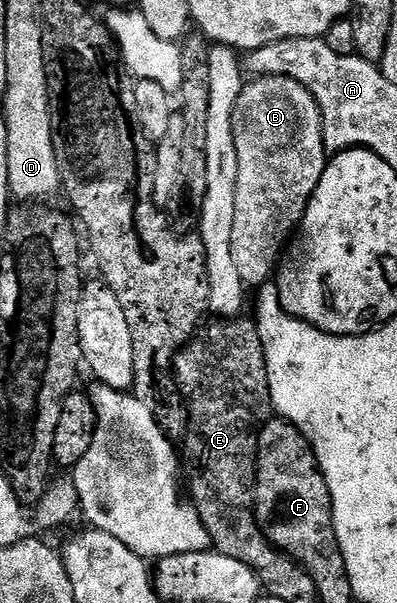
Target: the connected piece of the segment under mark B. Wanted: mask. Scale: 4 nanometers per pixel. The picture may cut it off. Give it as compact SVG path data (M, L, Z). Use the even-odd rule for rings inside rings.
M255 77L254 79L248 80L243 86L243 90L240 93L240 98L237 99L236 109L233 111L233 143L237 143L237 212L233 215L233 264L237 267L237 275L241 275L244 286L251 287L251 285L259 285L255 287L263 287L267 280L272 280L273 274L276 272L277 266L285 252L285 246L290 242L293 234L298 230L299 222L302 221L305 211L307 210L307 204L309 199L313 195L313 191L317 191L317 183L321 183L321 175L325 171L327 162L329 160L329 151L323 146L323 126L321 124L321 118L319 115L319 107L316 105L311 93L308 92L307 88L297 83L291 77Z

